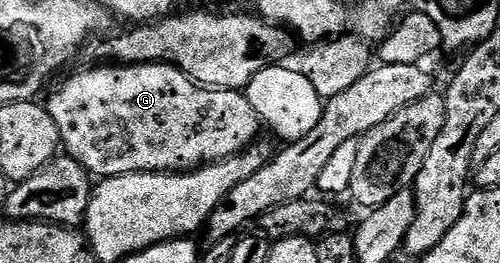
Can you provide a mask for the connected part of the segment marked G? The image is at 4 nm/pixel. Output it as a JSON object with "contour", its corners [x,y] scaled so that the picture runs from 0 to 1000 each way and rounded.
{"contour":[[[318,232],[290,247],[200,240],[176,259],[184,262],[168,262],[116,327],[92,380],[92,411],[100,452],[108,452],[108,483],[116,483],[126,578],[186,677],[262,658],[366,658],[472,597],[514,548],[524,464],[486,350],[396,323],[352,247]]]}

